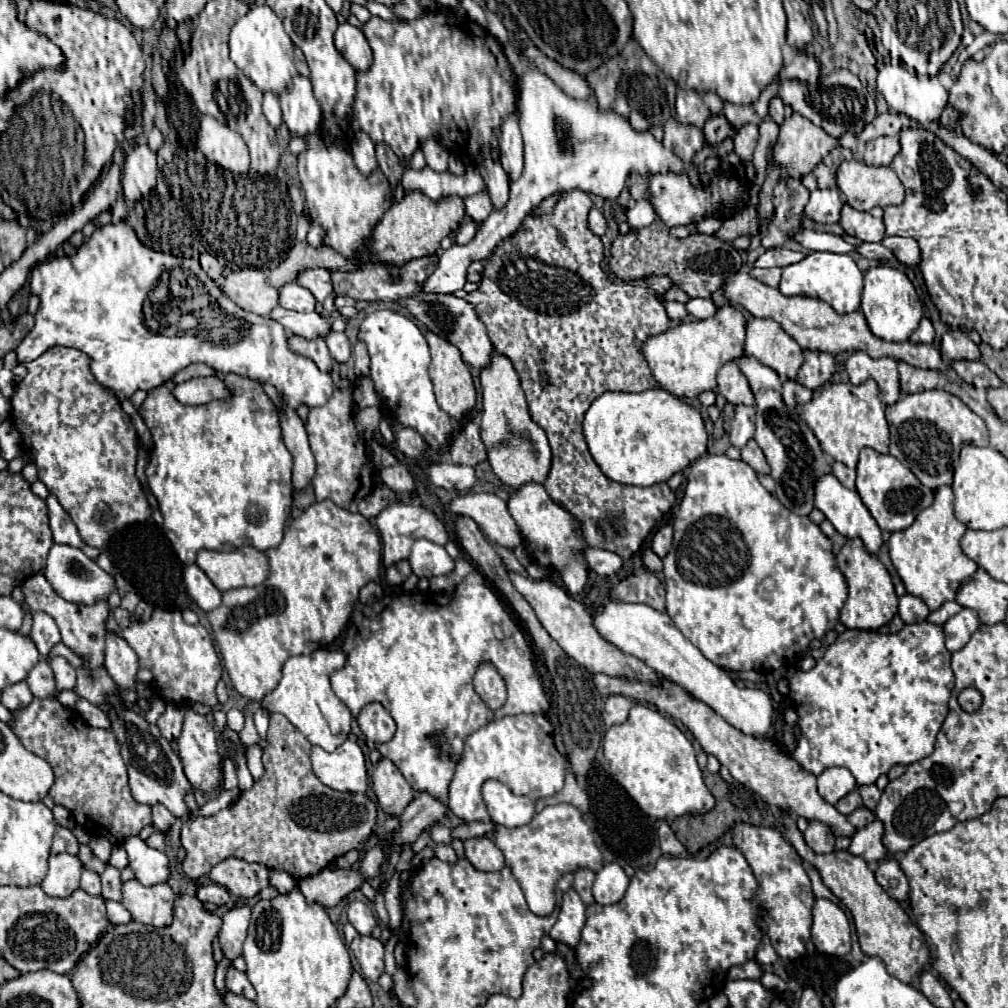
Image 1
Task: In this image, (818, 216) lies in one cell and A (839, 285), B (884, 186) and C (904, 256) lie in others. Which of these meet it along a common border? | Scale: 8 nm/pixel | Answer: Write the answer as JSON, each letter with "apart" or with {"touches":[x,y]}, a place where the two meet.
{"A":"apart","B":{"touches":[840,193]},"C":"apart"}

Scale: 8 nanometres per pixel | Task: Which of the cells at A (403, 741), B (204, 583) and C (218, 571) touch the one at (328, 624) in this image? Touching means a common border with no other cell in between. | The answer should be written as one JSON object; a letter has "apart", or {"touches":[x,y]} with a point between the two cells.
{"A":{"touches":[349,616]},"B":{"touches":[217,606]},"C":{"touches":[258,583]}}

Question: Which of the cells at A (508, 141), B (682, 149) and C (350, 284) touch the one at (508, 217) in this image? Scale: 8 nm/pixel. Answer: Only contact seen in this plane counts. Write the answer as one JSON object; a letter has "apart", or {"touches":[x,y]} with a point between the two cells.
{"A":{"touches":[522,150]},"B":{"touches":[674,153]},"C":{"touches":[428,277]}}

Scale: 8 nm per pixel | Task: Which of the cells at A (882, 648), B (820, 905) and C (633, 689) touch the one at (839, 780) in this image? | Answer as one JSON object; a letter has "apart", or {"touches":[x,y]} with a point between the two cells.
{"A":{"touches":[843,767]},"B":"apart","C":{"touches":[821,794]}}

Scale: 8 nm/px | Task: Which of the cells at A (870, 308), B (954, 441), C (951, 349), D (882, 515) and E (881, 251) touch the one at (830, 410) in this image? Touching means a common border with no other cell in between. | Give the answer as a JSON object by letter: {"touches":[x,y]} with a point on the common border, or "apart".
{"A":"apart","B":{"touches":[888,429]},"C":"apart","D":{"touches":[871,449]},"E":"apart"}

